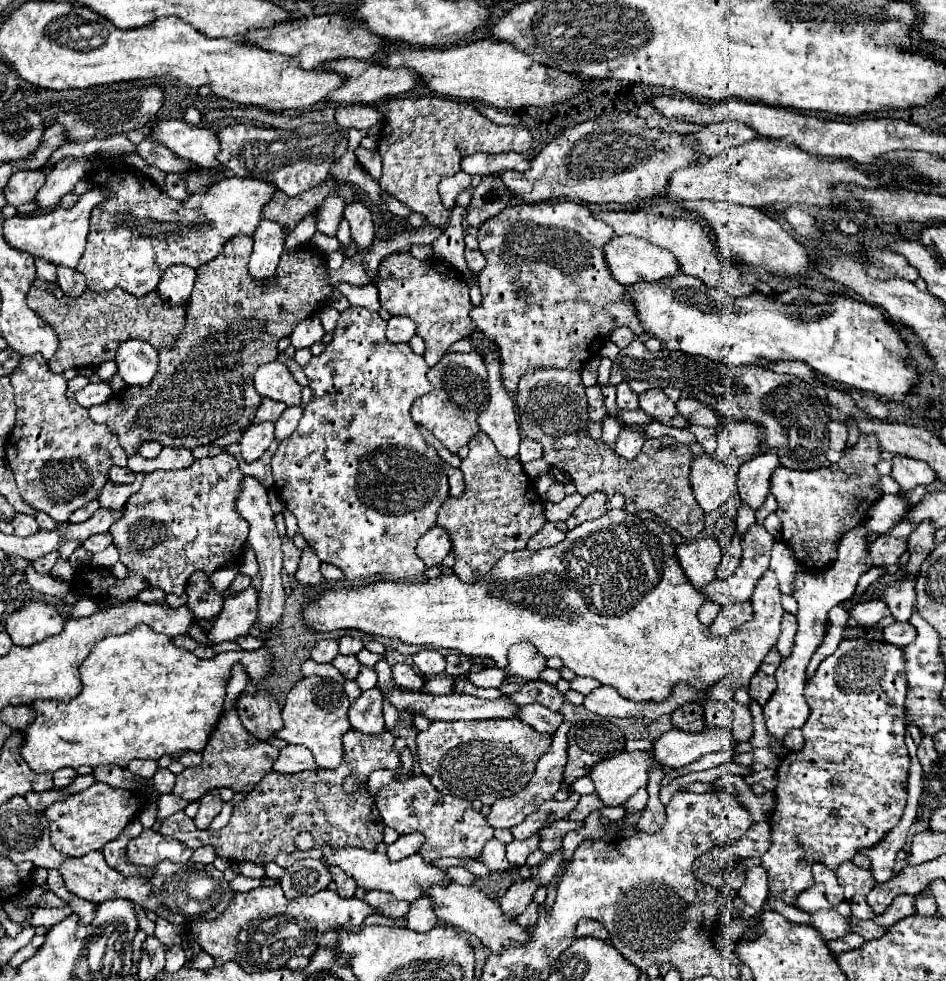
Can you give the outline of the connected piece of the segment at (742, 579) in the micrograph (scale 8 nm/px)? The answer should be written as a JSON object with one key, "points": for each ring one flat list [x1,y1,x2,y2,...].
{"points":[[754,524,744,536,742,536,742,546,744,546,744,554,742,554,742,564,738,566,736,574,726,578,724,582,710,582,708,586,704,586,700,592,708,602,718,604,720,608,730,606,730,604,742,604,742,602,750,602,754,588,758,584,758,580,764,576,764,572,768,570,768,562,770,562,770,552,774,546,774,538,766,532,766,528,762,524]]}

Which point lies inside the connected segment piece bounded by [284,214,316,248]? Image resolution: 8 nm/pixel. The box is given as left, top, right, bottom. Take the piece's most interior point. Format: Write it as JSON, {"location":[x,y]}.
{"location":[305,230]}

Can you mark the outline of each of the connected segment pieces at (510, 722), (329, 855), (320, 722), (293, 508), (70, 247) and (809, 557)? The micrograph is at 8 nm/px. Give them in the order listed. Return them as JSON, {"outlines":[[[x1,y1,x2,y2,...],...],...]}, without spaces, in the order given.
{"outlines":[[[518,718,470,720,470,722,432,722,416,736,416,754,422,772,440,794,492,804,496,798,520,792,542,754,552,744,550,734,540,734]],[[322,846,322,862,326,866,340,866,350,878,356,880,356,886,364,890,382,890,390,892,398,900,416,900,424,896,424,890,432,884,446,886,450,880,446,878,446,872,440,868,434,868,432,864,426,864,418,854,412,854,400,862,390,862,386,854,370,852,364,848,330,848]],[[320,676,302,678,292,686,292,690,286,696,286,704,282,708,282,730,276,732,276,738,288,742,288,744,302,744,314,754,314,762,320,768,336,768,342,762,342,734,350,730,348,722,348,706,350,700,344,694,344,688,340,682]],[[350,306,340,314,326,350,304,366,314,400,306,404,298,428,280,442,272,456,274,484,284,506,298,520,298,532,314,546,322,562,338,566,350,582,358,584,380,578,408,582,424,576,426,566,414,554,414,548,420,536,436,526,438,510,450,490,444,462,424,442,410,418,412,402,432,390,426,378,428,364,408,344,388,342,384,326,380,314,366,308]],[[88,190,74,208,64,210,56,208,48,214,38,214,38,216,14,216,4,220,4,240,22,252,32,254,34,258,44,258,52,264,62,264,76,268,84,248,86,248,86,236,88,236,88,216,94,206,98,206,104,200,102,190]],[[862,434,860,442,852,448,842,452,842,458,838,464,832,464,832,468,820,468,812,472,798,472,788,468,776,468,770,482,770,492,778,500,778,518,782,520,782,538,784,542,794,550,796,558,804,562,808,568,822,568,828,562,836,560,836,548,838,540,852,528,856,528,864,518,868,508,880,498,880,486,878,486,878,472,876,464,880,460,880,446,872,434]]]}

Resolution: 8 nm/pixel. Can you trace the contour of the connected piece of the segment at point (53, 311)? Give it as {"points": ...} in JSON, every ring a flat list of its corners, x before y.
{"points":[[32,286,26,302,40,318,44,318,56,330,60,338,58,350,48,362,52,372,64,372,68,368,80,370,84,366,96,370,102,362,114,360,118,346,132,338,146,340,158,352,164,348,172,348,176,344,176,338,184,330,188,310,188,304,168,306,160,298,158,290,152,290,144,298,136,298,120,288,106,290,104,294,86,290,78,298,70,298,66,294,62,298,56,298,54,294]]}

